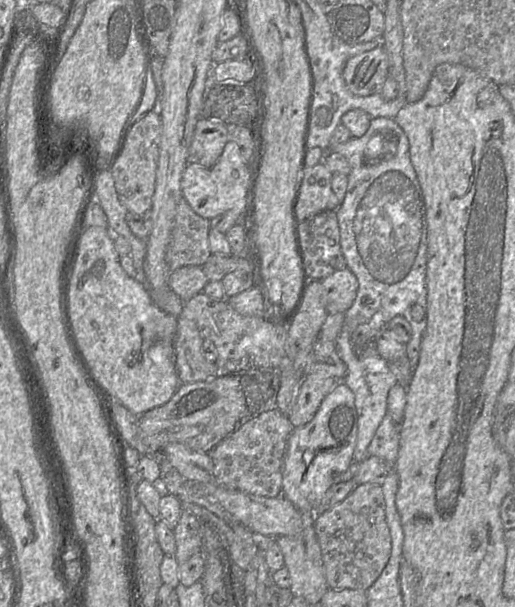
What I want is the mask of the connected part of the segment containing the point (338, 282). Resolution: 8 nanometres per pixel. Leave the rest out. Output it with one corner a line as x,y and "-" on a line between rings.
346,267
321,280
324,295
324,307
328,314
345,313
353,304
358,280

